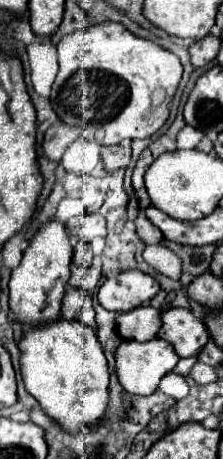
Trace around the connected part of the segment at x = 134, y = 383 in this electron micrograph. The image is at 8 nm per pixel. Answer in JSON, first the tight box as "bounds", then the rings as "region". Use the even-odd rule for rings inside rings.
{"bounds":[116,338,180,396],"region":[[[154,338],[150,342],[124,340],[116,350],[116,374],[126,392],[138,394],[138,396],[150,396],[158,388],[160,380],[174,370],[178,360],[180,358],[174,350],[174,346],[162,338]],[[148,344],[152,344],[152,346],[148,346]]]}

